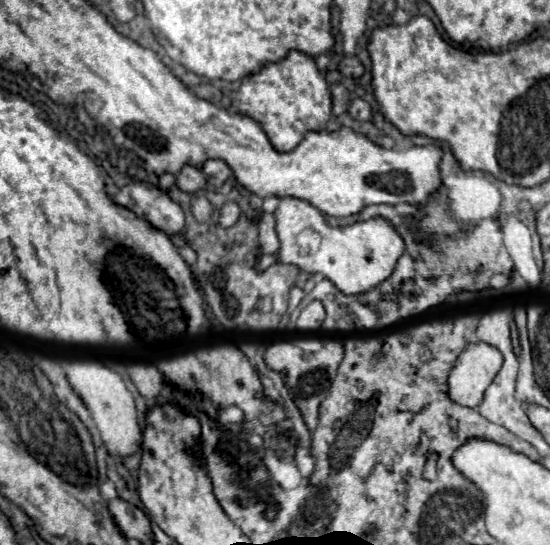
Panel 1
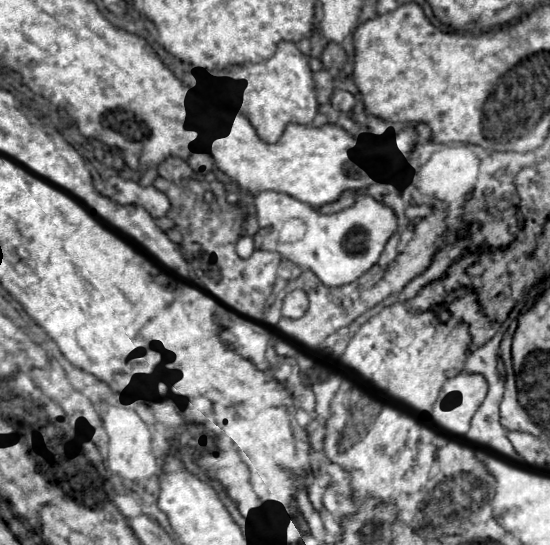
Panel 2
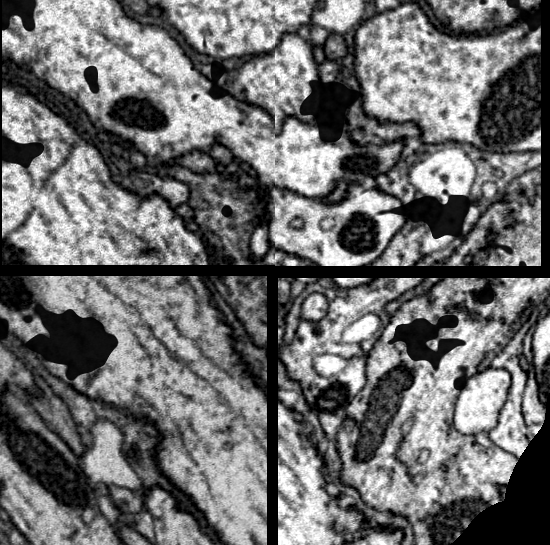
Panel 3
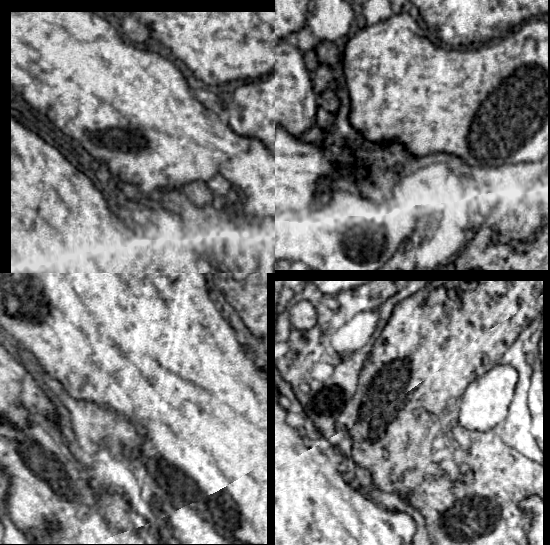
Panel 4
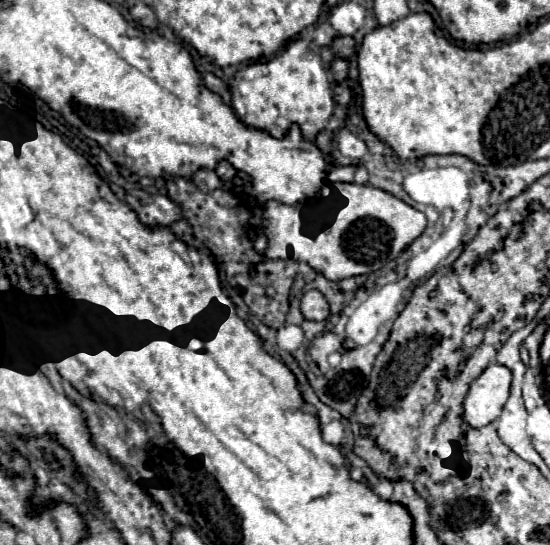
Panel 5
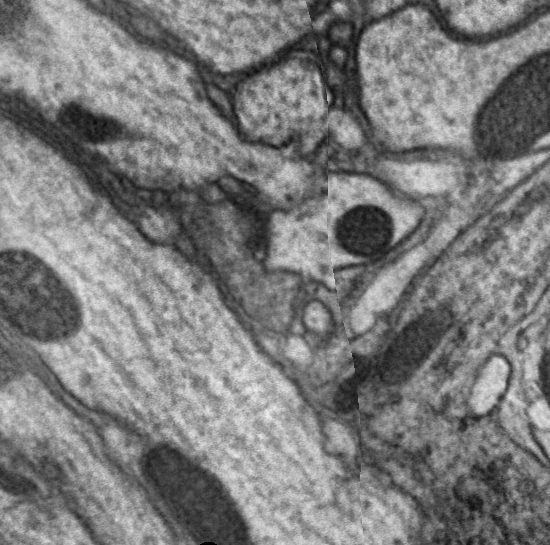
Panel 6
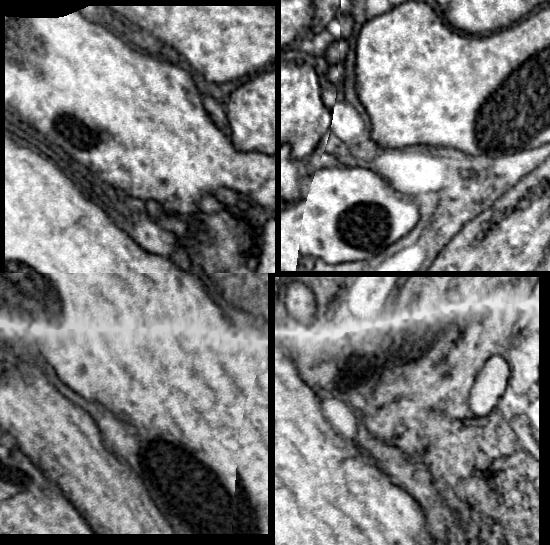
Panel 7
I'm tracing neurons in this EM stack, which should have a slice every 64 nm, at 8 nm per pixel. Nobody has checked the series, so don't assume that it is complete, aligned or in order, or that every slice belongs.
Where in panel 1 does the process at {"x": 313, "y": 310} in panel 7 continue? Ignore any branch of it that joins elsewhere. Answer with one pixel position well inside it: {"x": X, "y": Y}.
{"x": 310, "y": 320}

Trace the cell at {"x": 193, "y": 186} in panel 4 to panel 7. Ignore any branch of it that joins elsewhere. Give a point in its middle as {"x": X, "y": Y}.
{"x": 208, "y": 205}

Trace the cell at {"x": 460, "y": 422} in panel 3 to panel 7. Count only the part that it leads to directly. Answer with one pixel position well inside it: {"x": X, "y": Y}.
{"x": 491, "y": 382}

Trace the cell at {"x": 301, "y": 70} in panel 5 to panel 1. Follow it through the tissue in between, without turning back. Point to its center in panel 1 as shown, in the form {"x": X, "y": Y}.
{"x": 290, "y": 99}

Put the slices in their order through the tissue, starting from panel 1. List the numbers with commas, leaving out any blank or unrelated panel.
1, 2, 3, 4, 5, 6, 7

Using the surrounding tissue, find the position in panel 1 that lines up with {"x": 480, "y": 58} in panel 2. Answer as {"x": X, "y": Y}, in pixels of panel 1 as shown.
{"x": 490, "y": 82}

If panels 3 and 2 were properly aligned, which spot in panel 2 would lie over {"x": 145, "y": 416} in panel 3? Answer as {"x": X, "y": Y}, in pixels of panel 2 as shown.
{"x": 167, "y": 413}

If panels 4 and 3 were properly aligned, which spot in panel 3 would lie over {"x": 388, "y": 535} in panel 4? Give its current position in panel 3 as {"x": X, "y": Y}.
{"x": 383, "y": 538}

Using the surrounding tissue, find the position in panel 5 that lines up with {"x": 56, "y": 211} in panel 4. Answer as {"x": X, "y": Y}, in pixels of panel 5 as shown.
{"x": 60, "y": 194}

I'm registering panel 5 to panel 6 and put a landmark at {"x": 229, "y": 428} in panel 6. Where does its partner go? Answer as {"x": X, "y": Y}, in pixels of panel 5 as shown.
{"x": 228, "y": 418}

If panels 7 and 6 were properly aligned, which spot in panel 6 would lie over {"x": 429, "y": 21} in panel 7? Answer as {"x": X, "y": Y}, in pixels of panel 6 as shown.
{"x": 428, "y": 26}

